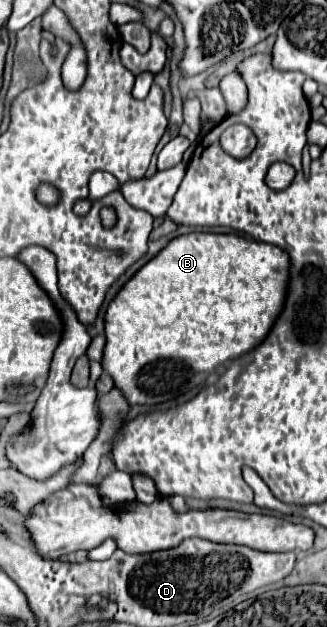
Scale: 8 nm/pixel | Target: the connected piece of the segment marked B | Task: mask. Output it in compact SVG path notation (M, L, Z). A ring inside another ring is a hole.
M188 233L172 239L152 261L148 261L110 301L104 323L106 323L106 349L102 367L112 375L116 387L124 393L126 401L130 405L160 405L170 399L176 399L200 385L216 371L216 367L226 365L242 355L246 351L252 351L258 347L258 343L270 333L270 327L274 327L274 319L278 319L278 311L282 311L282 303L286 301L286 283L290 281L290 257L276 245L262 243L239 235L237 233Z

